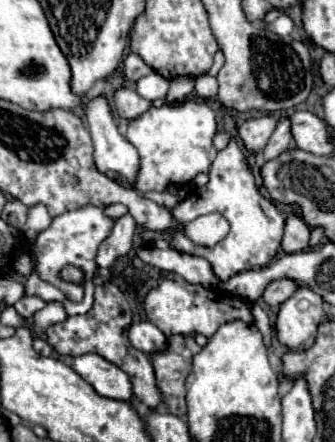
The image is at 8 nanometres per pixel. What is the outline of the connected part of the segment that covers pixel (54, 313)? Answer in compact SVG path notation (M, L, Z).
M48 302L42 310L38 310L34 314L34 330L36 330L36 334L42 334L48 326L64 322L66 318L68 318L68 314L66 314L62 302Z

